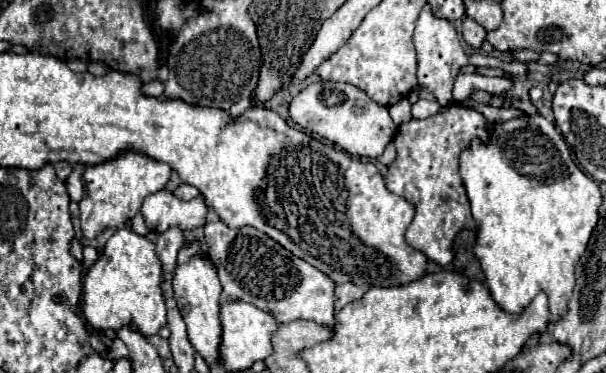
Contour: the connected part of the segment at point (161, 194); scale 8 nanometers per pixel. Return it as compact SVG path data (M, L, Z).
M158 190L144 200L142 216L150 232L164 232L168 226L180 226L182 230L190 230L196 226L204 226L206 222L206 204L204 198L198 196L190 202L178 200L168 190Z

